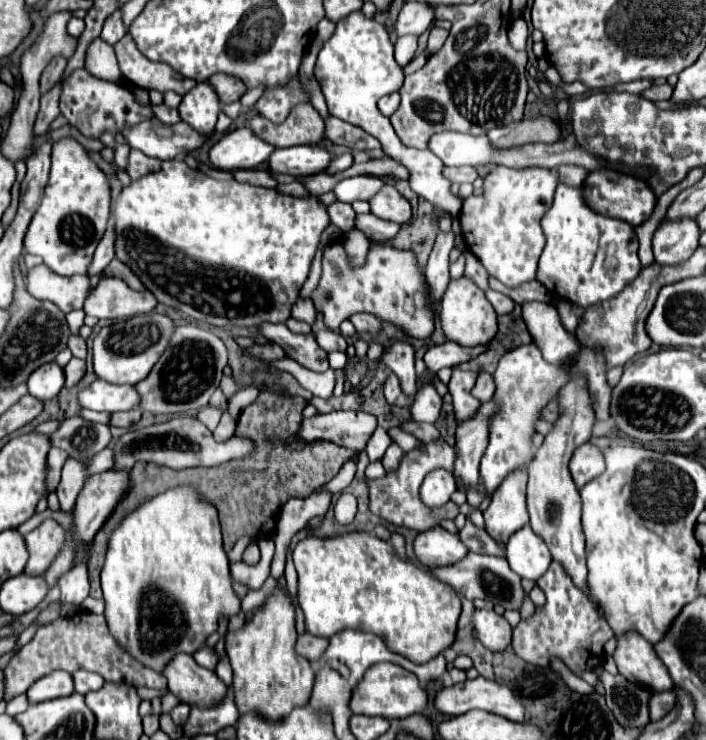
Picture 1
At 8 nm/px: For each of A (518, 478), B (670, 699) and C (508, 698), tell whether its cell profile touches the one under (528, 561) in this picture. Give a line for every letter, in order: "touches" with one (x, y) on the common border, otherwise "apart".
A: touches (516, 531)
B: apart
C: apart

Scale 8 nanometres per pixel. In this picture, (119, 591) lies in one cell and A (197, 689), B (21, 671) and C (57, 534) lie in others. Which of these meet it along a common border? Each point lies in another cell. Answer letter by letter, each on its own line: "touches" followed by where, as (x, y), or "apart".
A: touches (174, 656)
B: touches (127, 649)
C: apart

